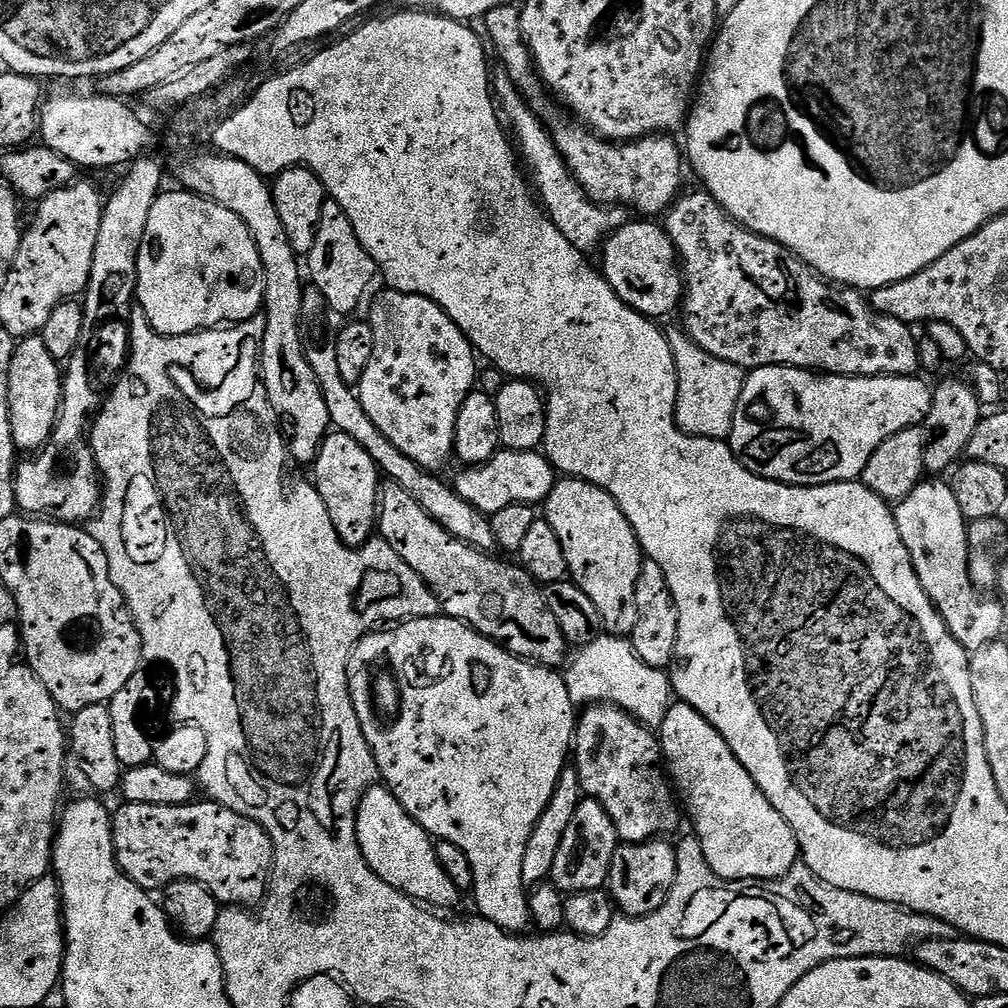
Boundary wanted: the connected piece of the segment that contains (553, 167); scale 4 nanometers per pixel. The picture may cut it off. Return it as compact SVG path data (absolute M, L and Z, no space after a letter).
M502 66L497 67L494 72L494 96L502 109L503 115L507 119L508 116L512 119L513 129L511 128L511 131L514 136L514 131L516 131L516 136L520 139L518 152L523 163L525 165L528 163L532 168L544 168L540 172L538 200L545 213L554 222L554 226L558 226L558 230L562 230L566 242L570 242L578 251L585 254L592 254L595 248L597 251L612 233L618 231L624 224L629 223L629 209L596 204L590 199L584 187L572 177L572 171L564 167L564 159L552 140L552 132L548 130L544 132L543 122L536 117L539 115L514 86L510 74L506 74L506 70Z

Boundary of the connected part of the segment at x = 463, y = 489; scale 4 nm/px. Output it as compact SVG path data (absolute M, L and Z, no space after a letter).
M501 450L494 458L490 458L490 462L468 466L463 471L464 473L454 480L456 493L466 502L470 502L470 506L485 514L515 504L543 505L550 492L554 490L558 479L556 469L540 450L534 452Z

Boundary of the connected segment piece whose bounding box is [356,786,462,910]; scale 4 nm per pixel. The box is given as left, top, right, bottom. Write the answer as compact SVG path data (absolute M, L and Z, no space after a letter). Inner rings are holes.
M388 787L369 788L356 815L356 829L358 846L362 846L362 854L370 870L374 870L374 874L378 874L382 882L394 886L394 890L406 894L411 900L436 910L452 908L459 902L461 889L457 888L450 874L442 870L433 837L428 835L425 828L418 826L418 822L410 818L410 814L406 814L402 802L394 798Z

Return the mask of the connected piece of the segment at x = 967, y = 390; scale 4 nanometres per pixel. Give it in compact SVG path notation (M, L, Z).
M961 378L961 380L944 380L940 385L935 385L932 388L932 401L930 402L930 414L924 420L923 427L928 429L928 445L926 446L926 458L924 459L924 471L928 474L944 474L944 472L949 468L949 470L955 469L957 465L961 463L962 457L967 453L968 447L970 446L970 437L974 435L974 430L978 430L978 422L982 419L982 405L980 400L976 396L976 390L972 387L971 383L967 379Z

